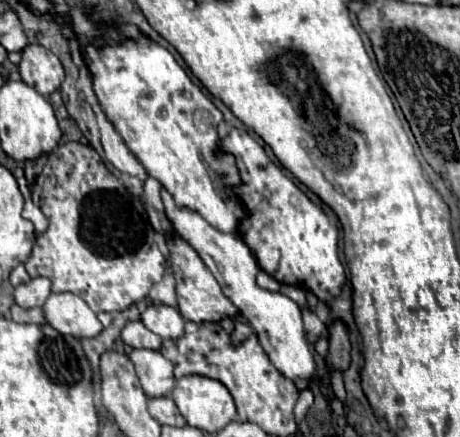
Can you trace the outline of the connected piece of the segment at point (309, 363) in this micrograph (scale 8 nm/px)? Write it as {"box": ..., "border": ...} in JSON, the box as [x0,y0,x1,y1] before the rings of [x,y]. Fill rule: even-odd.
{"box":[163,189,315,391],"border":[[[163,189],[163,203],[167,217],[171,219],[175,233],[183,237],[203,259],[203,263],[209,267],[209,271],[219,281],[223,293],[227,299],[239,309],[239,313],[249,321],[249,325],[255,329],[263,349],[267,351],[271,363],[279,369],[279,373],[287,379],[291,379],[297,387],[297,391],[303,391],[309,387],[311,377],[315,375],[315,359],[311,355],[309,343],[305,341],[301,311],[295,301],[281,293],[271,293],[267,289],[261,289],[255,283],[257,275],[257,259],[251,253],[251,249],[245,245],[241,235],[237,233],[221,233],[213,229],[199,213],[189,209],[179,209],[173,201],[173,197]]]}

